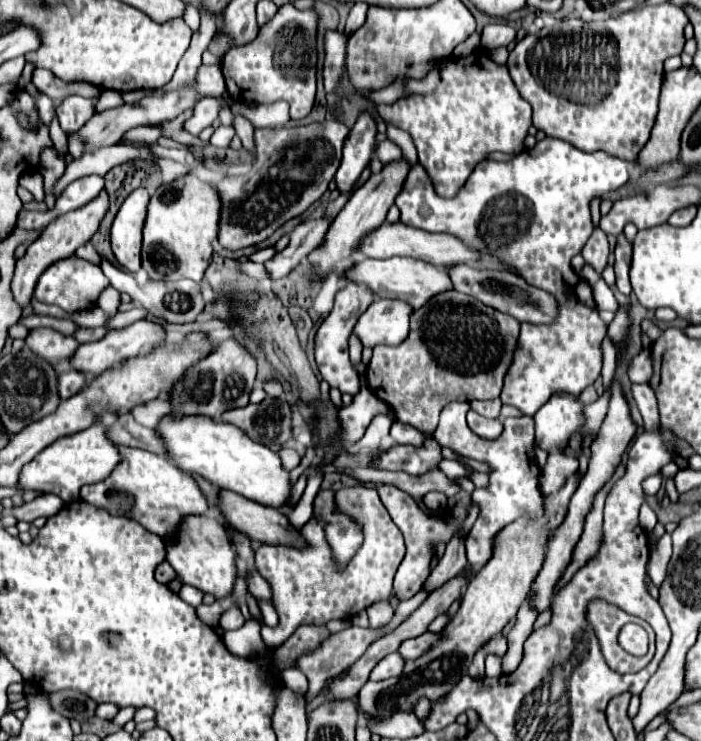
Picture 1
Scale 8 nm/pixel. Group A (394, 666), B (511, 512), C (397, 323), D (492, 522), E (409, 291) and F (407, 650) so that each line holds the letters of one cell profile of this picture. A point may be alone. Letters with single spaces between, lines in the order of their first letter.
A
B D
C
E
F

